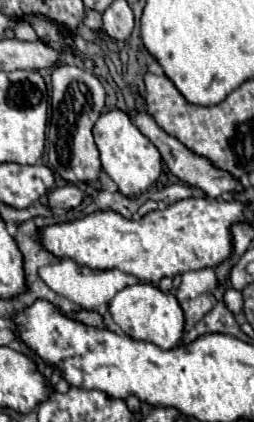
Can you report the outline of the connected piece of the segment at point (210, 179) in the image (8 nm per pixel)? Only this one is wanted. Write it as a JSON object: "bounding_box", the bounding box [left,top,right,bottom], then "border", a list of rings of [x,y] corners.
{"bounding_box":[130,113,238,197],"border":[[[130,113],[130,117],[132,117],[134,125],[142,131],[142,135],[146,135],[146,137],[158,147],[158,151],[160,151],[164,163],[168,165],[168,169],[170,169],[178,179],[182,179],[182,181],[186,181],[186,183],[190,183],[190,185],[194,185],[194,187],[200,187],[200,189],[202,189],[206,195],[210,195],[210,197],[220,197],[224,191],[232,191],[232,189],[238,185],[238,181],[236,181],[236,179],[230,179],[230,175],[226,175],[226,171],[218,171],[216,167],[210,167],[210,161],[208,161],[208,159],[202,159],[202,157],[194,155],[194,153],[188,151],[178,139],[170,137],[168,133],[164,133],[164,131],[158,127],[158,123],[154,121],[154,117],[152,117],[150,113]]]}

